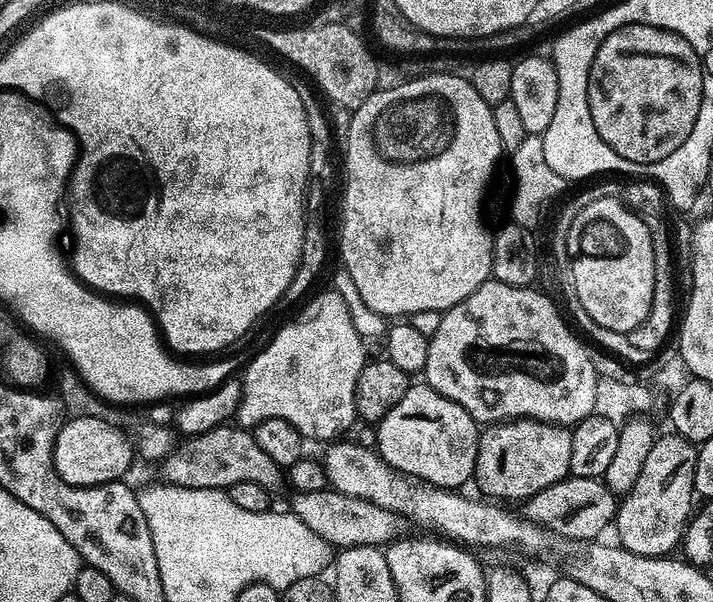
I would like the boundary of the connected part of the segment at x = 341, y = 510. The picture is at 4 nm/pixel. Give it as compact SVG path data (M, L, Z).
M325 490L323 492L296 492L293 495L290 511L294 513L314 534L333 549L353 548L354 546L374 546L380 548L405 539L409 535L410 525L402 514L394 514L372 502L346 496L341 492Z

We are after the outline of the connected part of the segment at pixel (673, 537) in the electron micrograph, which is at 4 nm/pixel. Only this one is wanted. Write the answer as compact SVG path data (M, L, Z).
M675 434L657 435L638 482L623 493L614 517L615 539L620 547L643 556L666 556L675 553L684 535L684 529L693 515L694 466L697 445Z

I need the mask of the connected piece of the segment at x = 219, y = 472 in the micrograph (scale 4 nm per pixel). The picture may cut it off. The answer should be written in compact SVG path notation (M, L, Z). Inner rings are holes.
M221 426L201 436L187 437L177 443L167 458L159 461L159 479L183 488L219 488L226 490L238 482L258 482L269 490L282 480L282 469L258 446L255 435L239 426Z

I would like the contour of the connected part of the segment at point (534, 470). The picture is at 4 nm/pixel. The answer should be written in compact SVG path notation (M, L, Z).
M505 420L489 424L479 433L476 442L476 471L474 484L481 488L485 497L496 502L517 500L523 502L530 499L538 490L546 490L546 486L554 486L554 482L569 475L570 442L572 433L567 427L558 424L547 424L541 420Z

